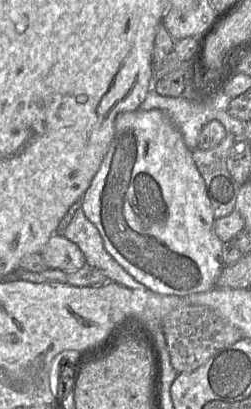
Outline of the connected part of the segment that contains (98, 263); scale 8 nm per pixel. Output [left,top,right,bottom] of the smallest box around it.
[63,208,147,290]

